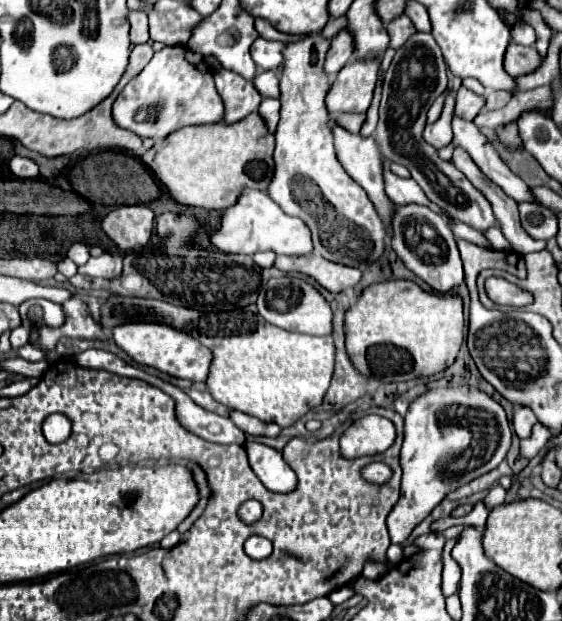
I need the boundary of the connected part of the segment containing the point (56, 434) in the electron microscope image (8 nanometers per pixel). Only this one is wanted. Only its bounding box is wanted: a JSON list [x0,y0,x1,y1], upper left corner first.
[43,413,71,445]

